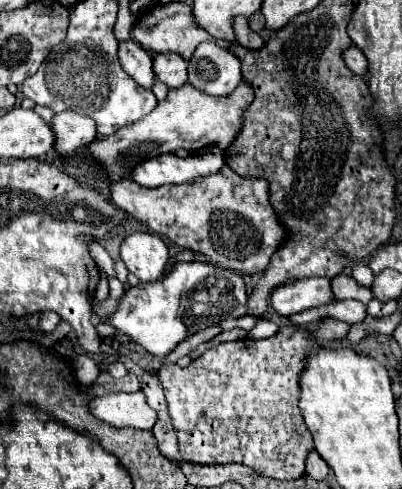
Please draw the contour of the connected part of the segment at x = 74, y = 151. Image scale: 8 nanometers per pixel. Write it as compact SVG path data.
M76 111L58 113L52 119L52 129L56 131L54 149L62 155L82 155L84 147L96 139L96 123Z

